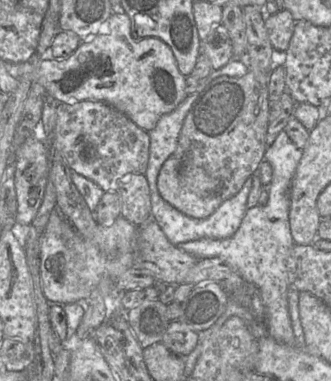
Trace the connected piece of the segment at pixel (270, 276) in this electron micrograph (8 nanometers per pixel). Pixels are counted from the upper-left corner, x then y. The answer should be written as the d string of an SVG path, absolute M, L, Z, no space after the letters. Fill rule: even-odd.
M282 130L265 151L264 159L270 163L273 170L272 180L267 186L268 202L266 205L257 204L247 209L240 227L230 238L202 238L177 245L178 248L198 260L221 259L246 284L253 286L266 308L268 335L275 341L288 346L297 346L291 326L287 297L291 286L287 271L287 258L295 245L289 225L289 191L302 152Z

